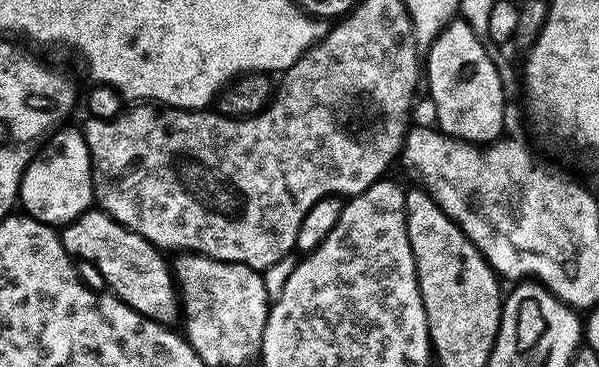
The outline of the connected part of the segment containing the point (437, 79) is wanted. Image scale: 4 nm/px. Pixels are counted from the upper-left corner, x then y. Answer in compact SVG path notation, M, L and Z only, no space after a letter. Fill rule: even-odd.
M455 18L432 42L424 56L424 80L430 83L437 127L447 136L485 146L501 137L508 101L502 93L502 72L486 53L483 37L463 18Z

